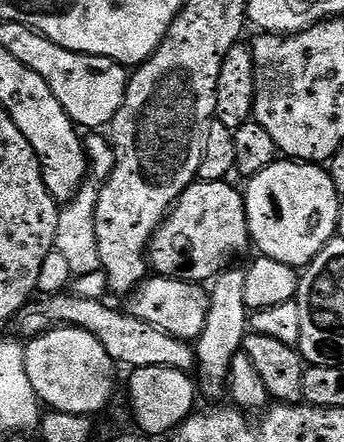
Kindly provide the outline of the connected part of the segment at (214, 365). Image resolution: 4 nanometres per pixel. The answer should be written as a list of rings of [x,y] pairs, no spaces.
[[[227,268],[213,279],[209,287],[210,307],[208,320],[204,324],[204,332],[196,340],[196,370],[202,373],[200,386],[210,398],[223,397],[224,387],[230,376],[232,360],[242,350],[242,341],[248,333],[248,311],[244,304],[244,276],[245,269]]]

